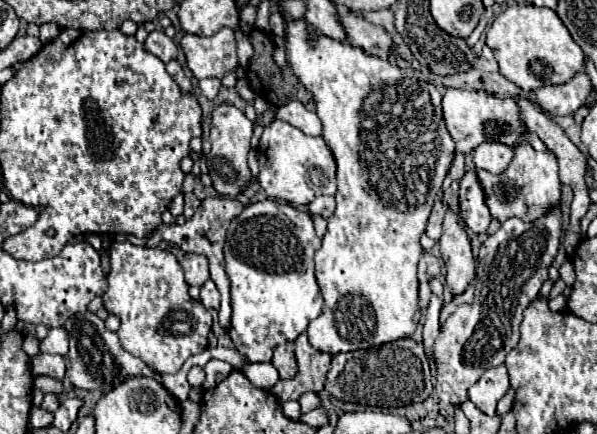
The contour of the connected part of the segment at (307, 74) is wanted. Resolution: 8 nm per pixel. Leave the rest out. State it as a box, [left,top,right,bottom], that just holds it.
[285,18,455,354]

